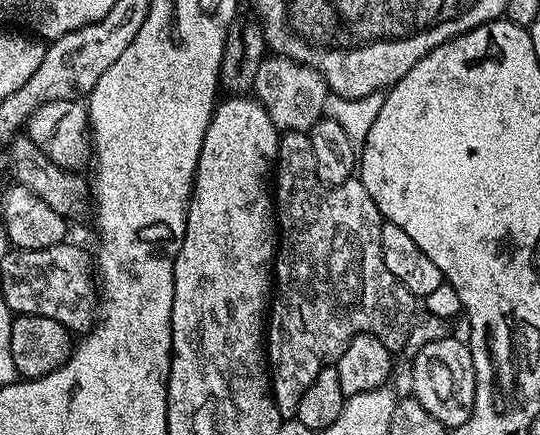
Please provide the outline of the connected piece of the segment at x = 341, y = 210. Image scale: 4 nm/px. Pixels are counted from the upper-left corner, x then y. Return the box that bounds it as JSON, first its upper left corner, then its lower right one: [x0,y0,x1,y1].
[264,132,416,418]

